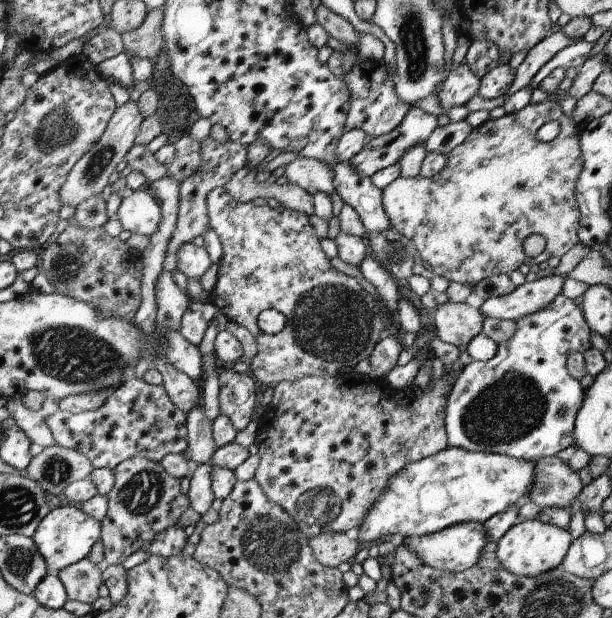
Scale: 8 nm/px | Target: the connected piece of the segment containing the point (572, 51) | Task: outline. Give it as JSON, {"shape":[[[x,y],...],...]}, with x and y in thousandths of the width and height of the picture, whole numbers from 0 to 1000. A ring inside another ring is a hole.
{"shape":[[[954,61],[935,68],[925,74],[918,83],[913,83],[882,110],[882,115],[868,128],[864,141],[868,146],[879,142],[881,134],[891,126],[902,113],[908,110],[948,108],[961,94],[964,94],[964,83],[972,70],[958,68]]]}

